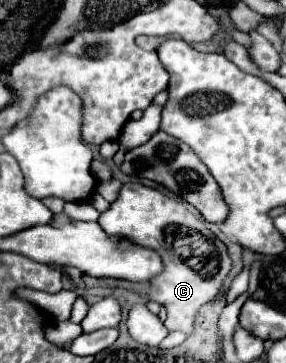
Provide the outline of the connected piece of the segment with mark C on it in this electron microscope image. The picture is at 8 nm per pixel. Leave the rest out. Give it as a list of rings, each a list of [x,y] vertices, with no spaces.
[[[125,182],[119,198],[101,212],[99,224],[107,234],[121,234],[127,240],[153,248],[161,254],[167,270],[151,280],[149,298],[167,308],[165,326],[169,330],[193,332],[197,310],[219,292],[231,270],[231,258],[225,244],[181,202],[141,182]]]

